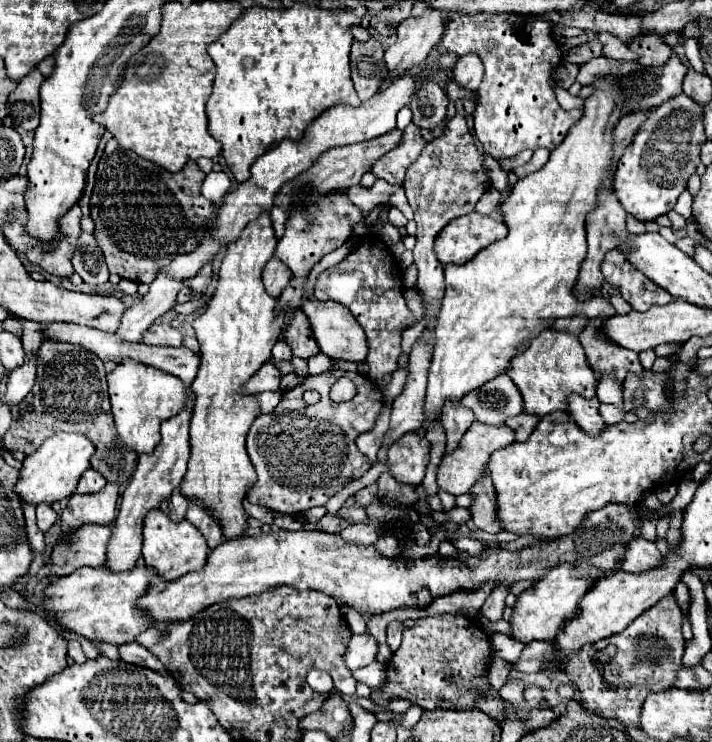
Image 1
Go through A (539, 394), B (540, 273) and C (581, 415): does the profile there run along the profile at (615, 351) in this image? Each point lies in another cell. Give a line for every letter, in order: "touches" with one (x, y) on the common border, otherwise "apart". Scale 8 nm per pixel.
A: touches (586, 357)
B: touches (598, 316)
C: apart

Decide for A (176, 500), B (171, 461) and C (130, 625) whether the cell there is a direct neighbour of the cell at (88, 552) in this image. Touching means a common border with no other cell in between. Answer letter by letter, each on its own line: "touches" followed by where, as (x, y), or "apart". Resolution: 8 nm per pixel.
A: apart
B: touches (107, 546)
C: touches (80, 567)

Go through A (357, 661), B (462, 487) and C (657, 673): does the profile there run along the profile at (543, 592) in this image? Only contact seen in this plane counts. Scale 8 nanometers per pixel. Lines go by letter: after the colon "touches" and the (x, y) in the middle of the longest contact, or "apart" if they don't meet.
A: apart
B: apart
C: touches (541, 640)

